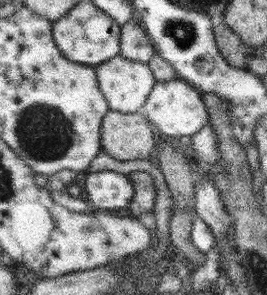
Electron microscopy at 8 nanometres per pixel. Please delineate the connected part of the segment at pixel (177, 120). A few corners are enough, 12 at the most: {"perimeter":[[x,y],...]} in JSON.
{"perimeter":[[181,78],[159,81],[142,112],[173,138],[210,122],[202,92]]}

